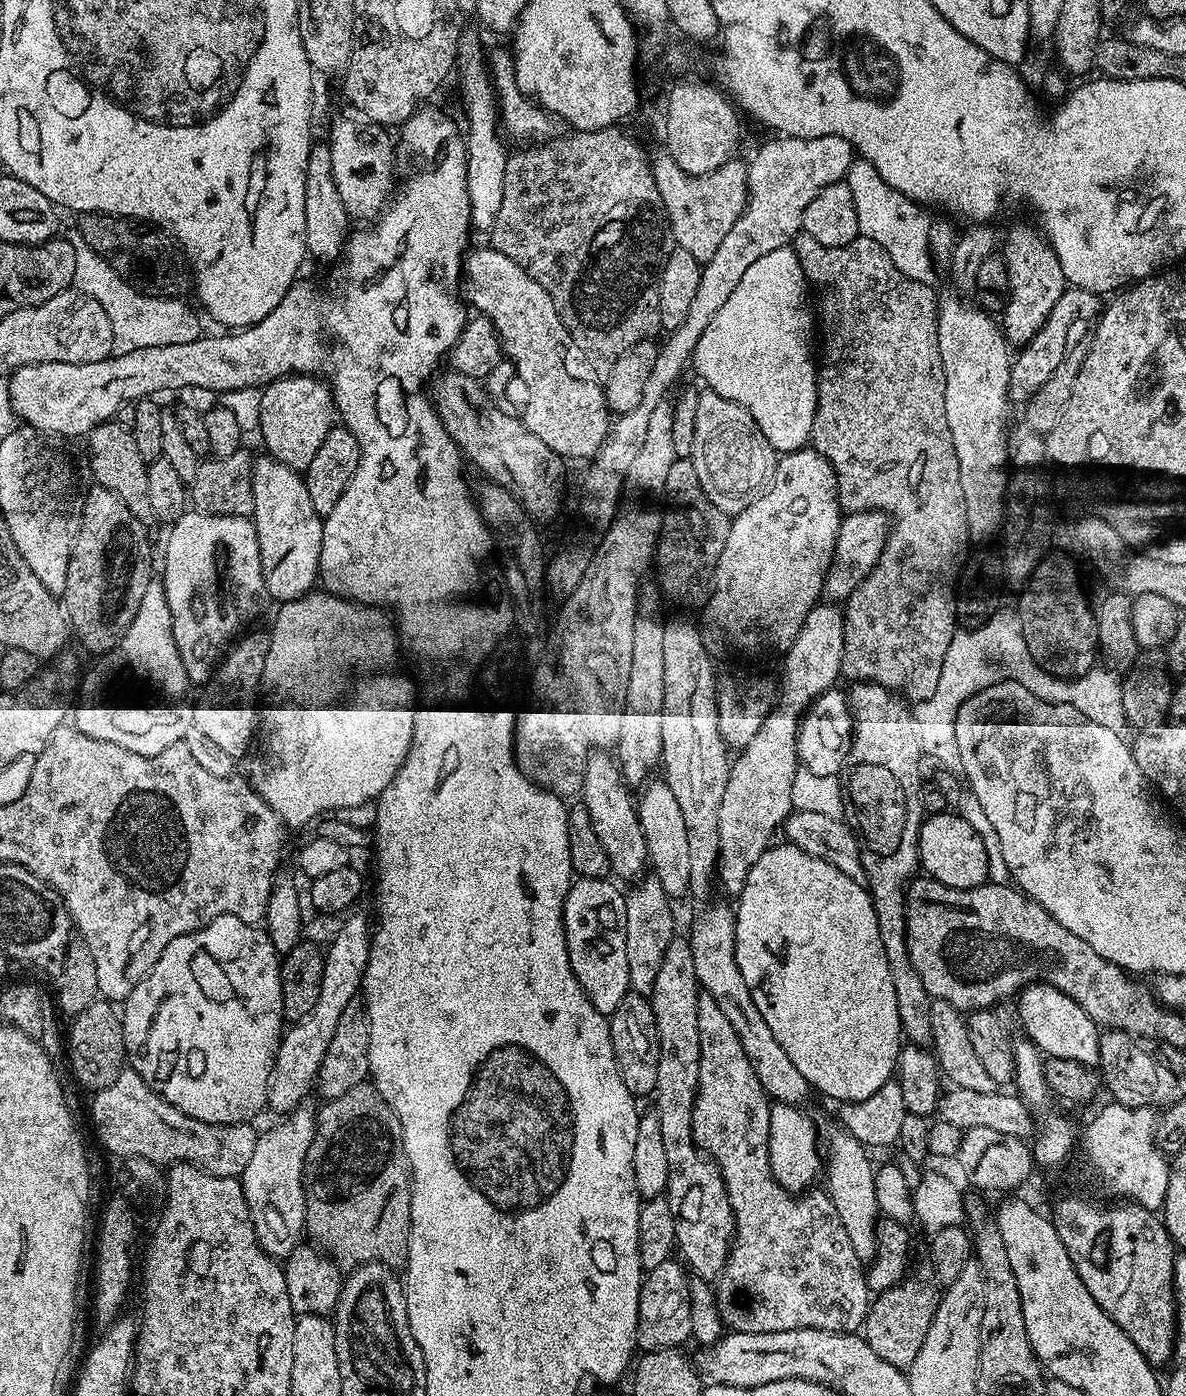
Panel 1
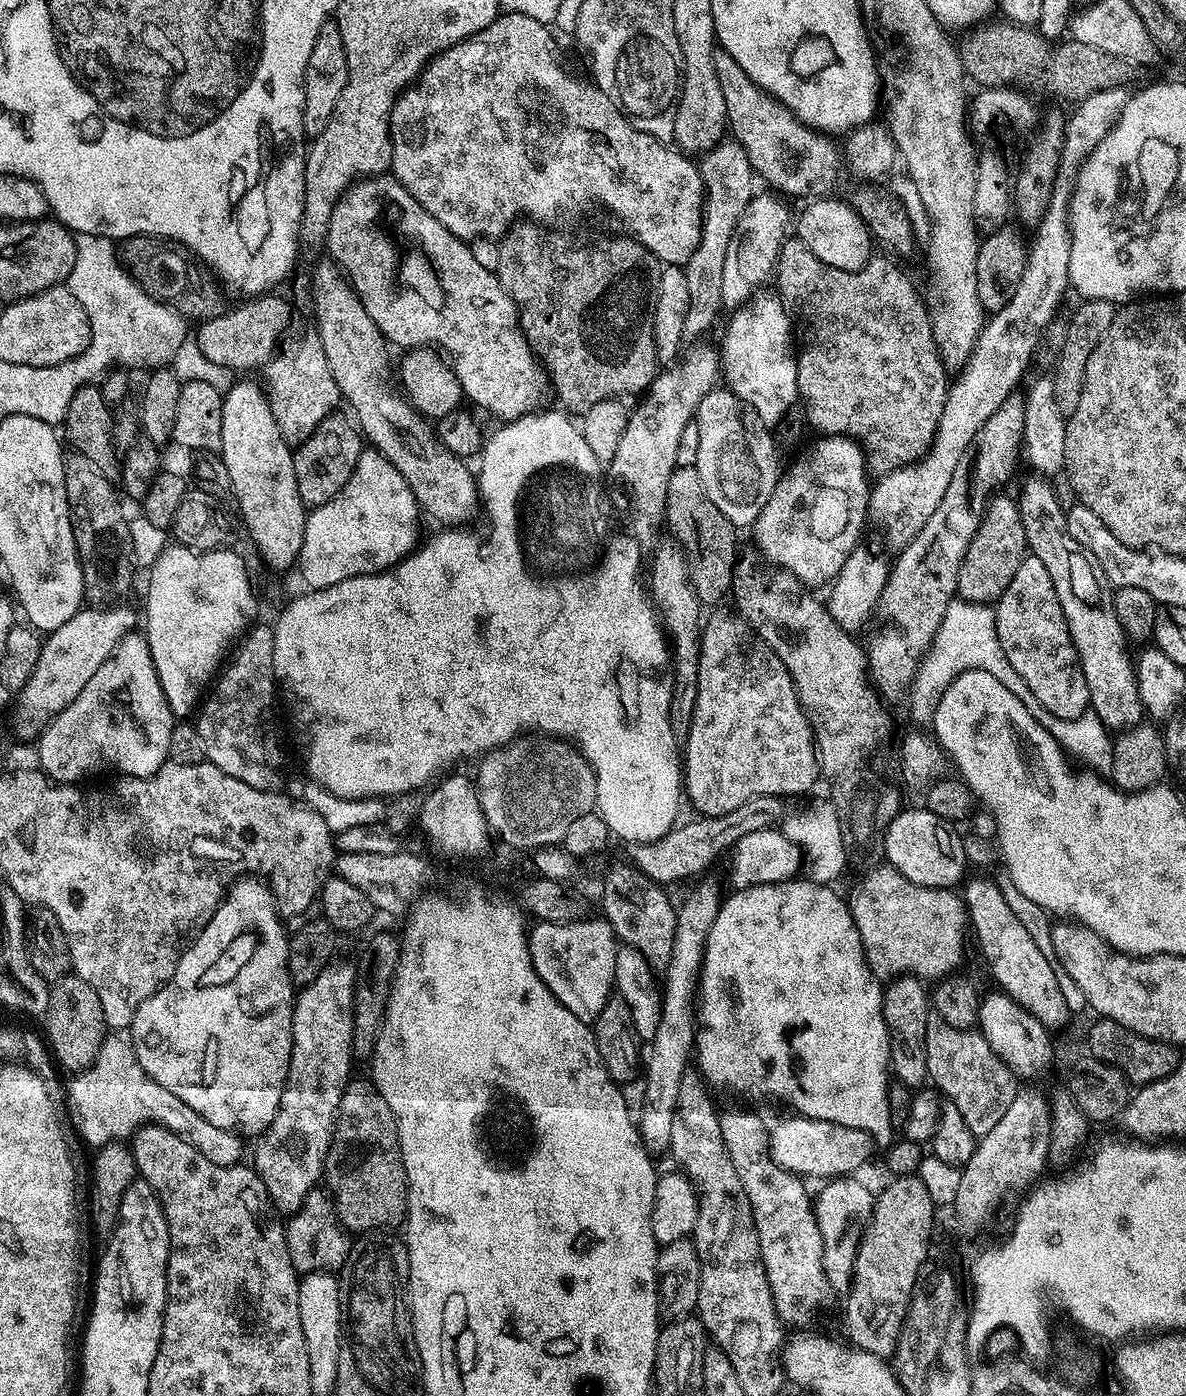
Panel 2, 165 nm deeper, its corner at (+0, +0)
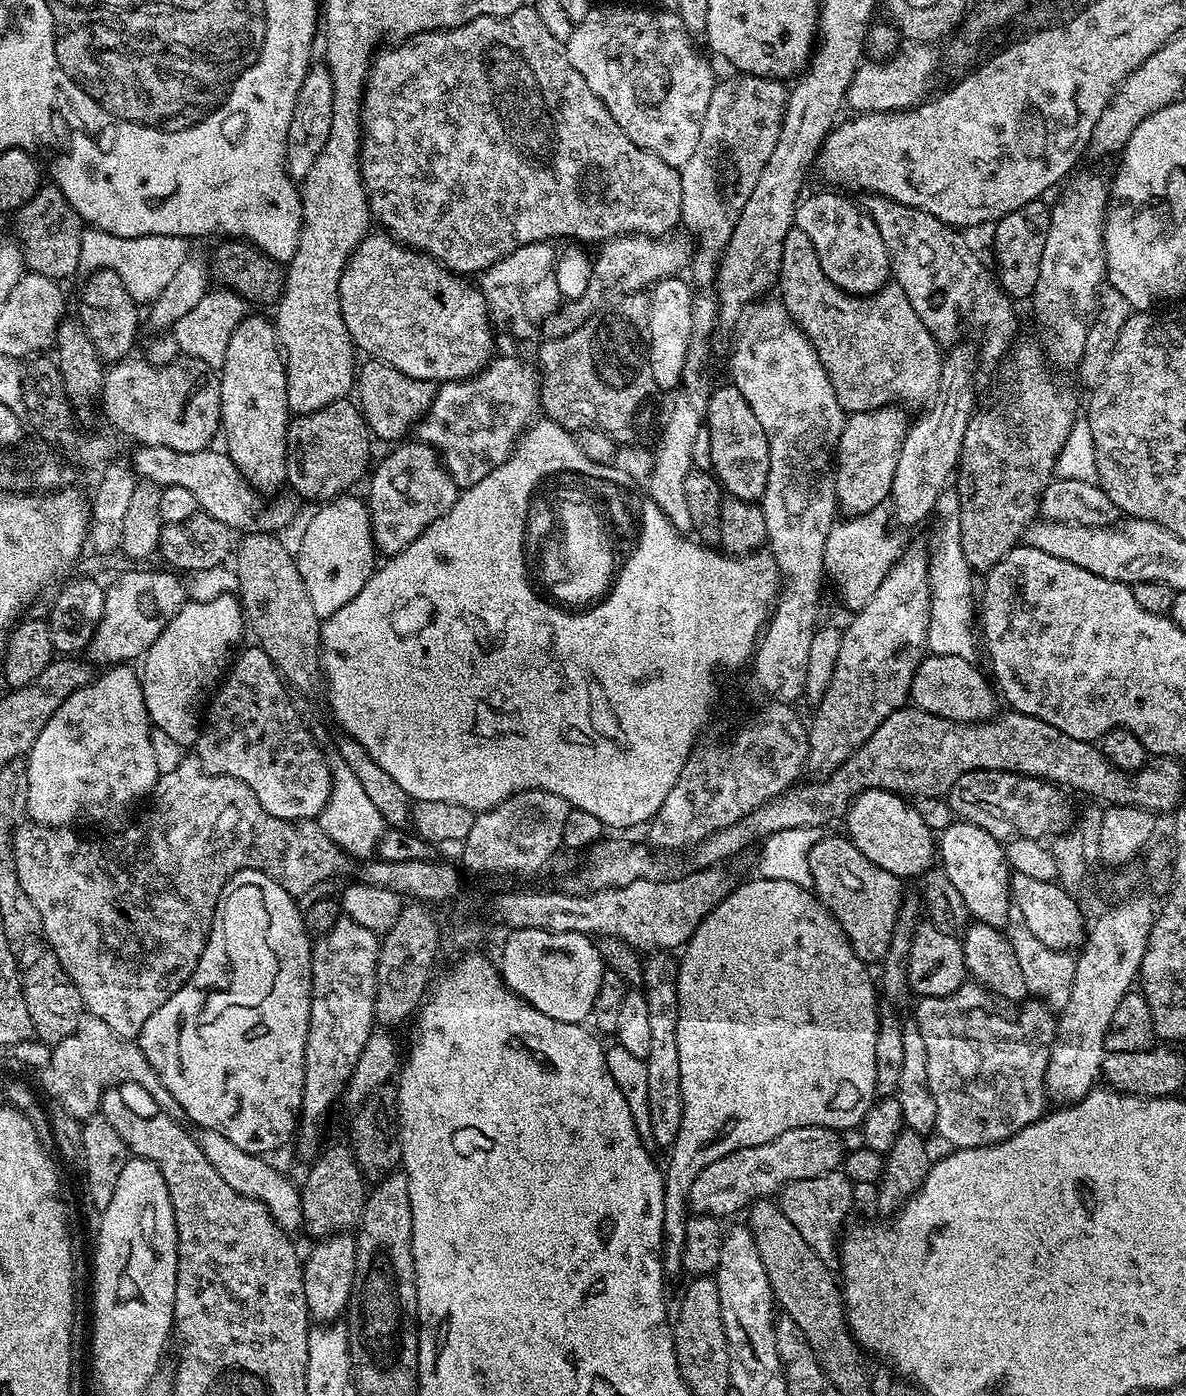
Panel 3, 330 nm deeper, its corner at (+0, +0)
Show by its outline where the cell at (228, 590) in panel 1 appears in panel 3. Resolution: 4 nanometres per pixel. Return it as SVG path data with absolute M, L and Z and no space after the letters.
M235 595L216 596L213 600L196 600L193 604L192 601L186 602L176 611L174 618L166 626L166 630L158 634L154 646L150 646L147 656L142 660L144 701L153 728L170 734L174 742L185 746L195 745L202 727L202 709L209 697L213 695L214 689L221 683L222 677L227 673L230 661L237 651L236 643L239 642L243 632L246 632L246 621L239 599Z

